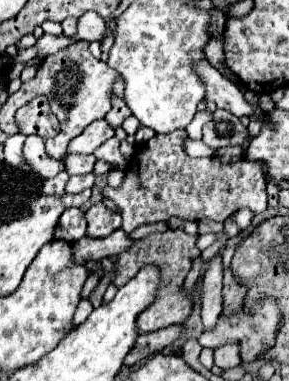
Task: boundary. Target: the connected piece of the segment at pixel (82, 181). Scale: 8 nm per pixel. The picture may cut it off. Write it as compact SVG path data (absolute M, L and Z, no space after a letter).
M84 174L84 176L72 176L66 184L66 192L82 192L86 188L92 188L94 184L94 174Z

